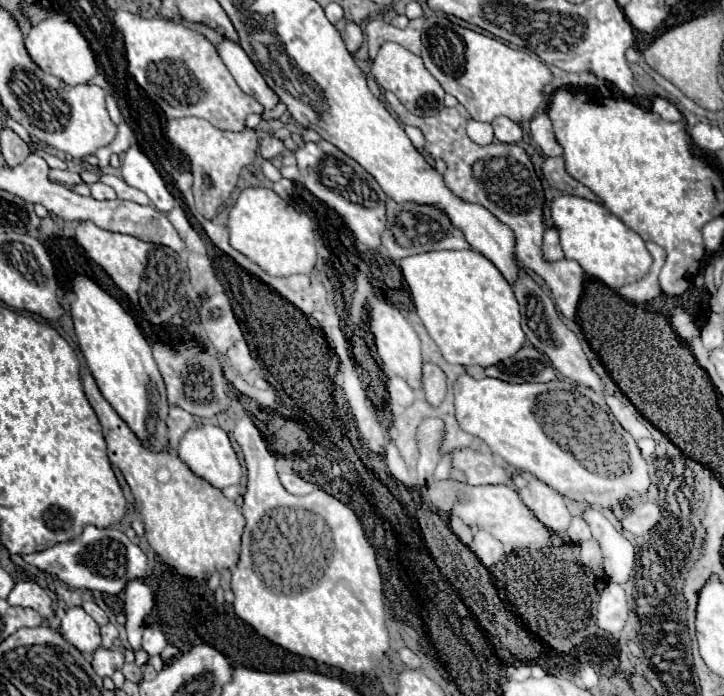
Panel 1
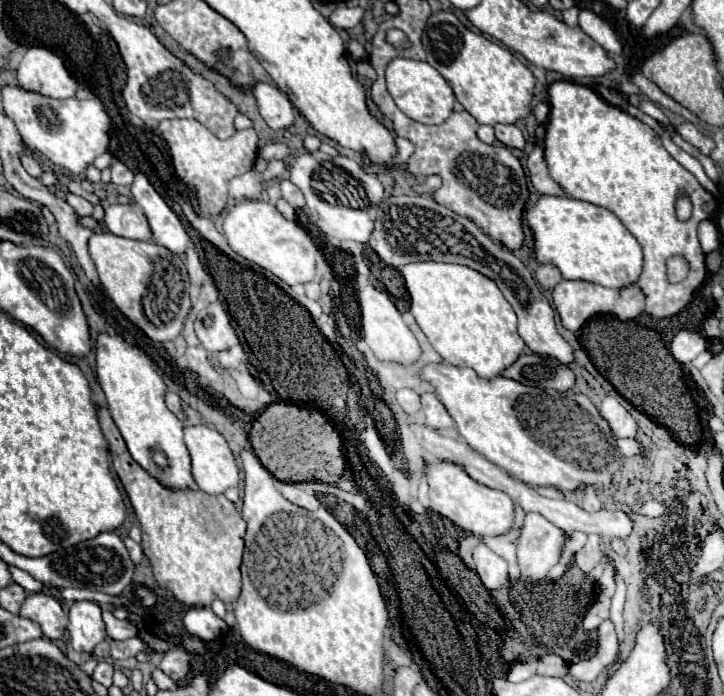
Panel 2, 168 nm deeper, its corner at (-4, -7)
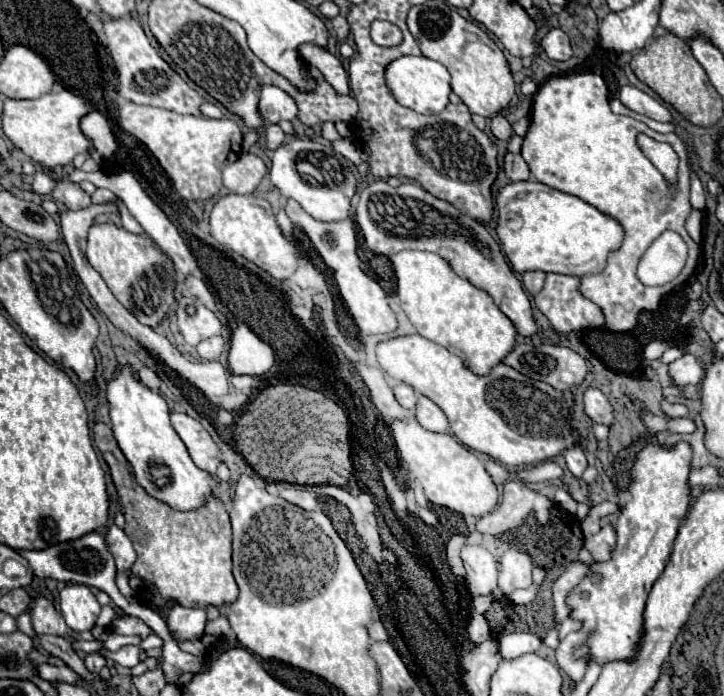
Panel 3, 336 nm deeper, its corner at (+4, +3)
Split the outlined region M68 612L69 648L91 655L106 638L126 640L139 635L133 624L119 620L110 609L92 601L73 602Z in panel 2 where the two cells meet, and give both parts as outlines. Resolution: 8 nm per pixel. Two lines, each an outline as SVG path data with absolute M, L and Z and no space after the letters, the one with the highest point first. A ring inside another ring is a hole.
M92 601L73 602L68 612L67 633L69 648L76 652L87 652L91 655L97 644L106 638L105 626L101 611L103 606Z
M103 609L101 611L101 616L104 622L107 638L121 641L139 635L137 628L134 627L133 624L119 620L112 614L110 609Z

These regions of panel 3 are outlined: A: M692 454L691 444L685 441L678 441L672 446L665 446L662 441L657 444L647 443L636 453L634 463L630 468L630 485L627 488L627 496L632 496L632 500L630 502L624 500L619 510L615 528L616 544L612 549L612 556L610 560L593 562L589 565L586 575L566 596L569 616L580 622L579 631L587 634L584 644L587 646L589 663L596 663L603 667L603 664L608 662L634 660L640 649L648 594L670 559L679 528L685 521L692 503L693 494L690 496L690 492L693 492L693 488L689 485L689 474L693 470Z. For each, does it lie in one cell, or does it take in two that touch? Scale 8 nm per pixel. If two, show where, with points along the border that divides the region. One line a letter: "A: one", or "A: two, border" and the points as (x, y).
A: one

